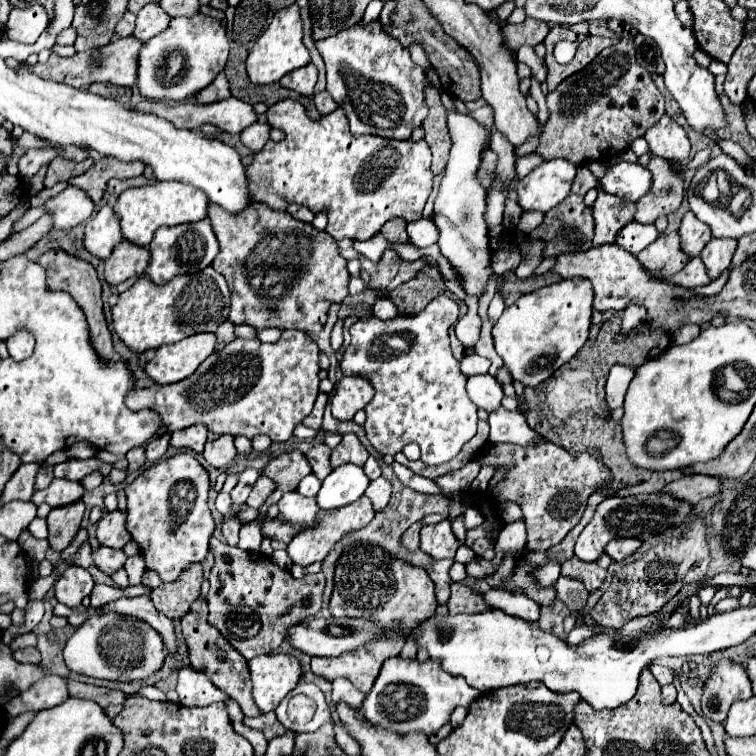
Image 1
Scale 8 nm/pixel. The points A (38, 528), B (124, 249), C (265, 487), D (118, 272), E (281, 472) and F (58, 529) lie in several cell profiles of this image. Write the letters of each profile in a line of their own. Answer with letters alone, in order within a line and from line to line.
A
B D
C
E
F

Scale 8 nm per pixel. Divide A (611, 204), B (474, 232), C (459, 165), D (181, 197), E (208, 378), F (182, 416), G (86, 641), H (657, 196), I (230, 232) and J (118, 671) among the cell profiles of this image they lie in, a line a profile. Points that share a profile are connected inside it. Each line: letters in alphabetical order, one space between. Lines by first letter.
A
B C
D
E F
G J
H
I

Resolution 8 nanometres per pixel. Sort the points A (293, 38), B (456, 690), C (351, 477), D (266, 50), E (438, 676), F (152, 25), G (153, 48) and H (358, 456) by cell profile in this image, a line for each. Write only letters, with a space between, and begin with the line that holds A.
A D
B E
C
F
G
H

